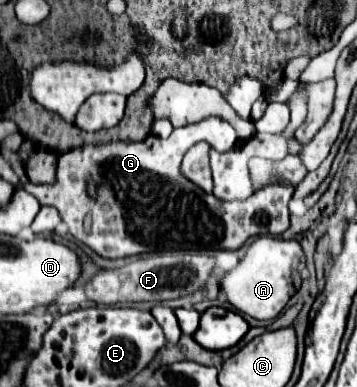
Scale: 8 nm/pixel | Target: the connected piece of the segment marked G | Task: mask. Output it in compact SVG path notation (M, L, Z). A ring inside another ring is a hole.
M209 117L195 125L173 129L171 137L167 139L151 135L143 143L117 141L103 145L81 145L59 155L55 183L27 183L25 191L35 195L41 205L54 206L61 213L61 219L67 225L69 233L105 259L121 259L129 255L163 251L163 249L211 249L211 243L213 249L239 249L249 237L257 237L263 233L281 235L289 227L287 203L293 197L293 187L267 185L247 197L245 201L221 201L201 191L201 187L193 185L179 169L183 155L195 143L207 141L217 151L229 151L235 147L235 139L239 137L235 135L235 129L227 121ZM89 183L95 183L97 187L95 197L91 197L87 191Z

